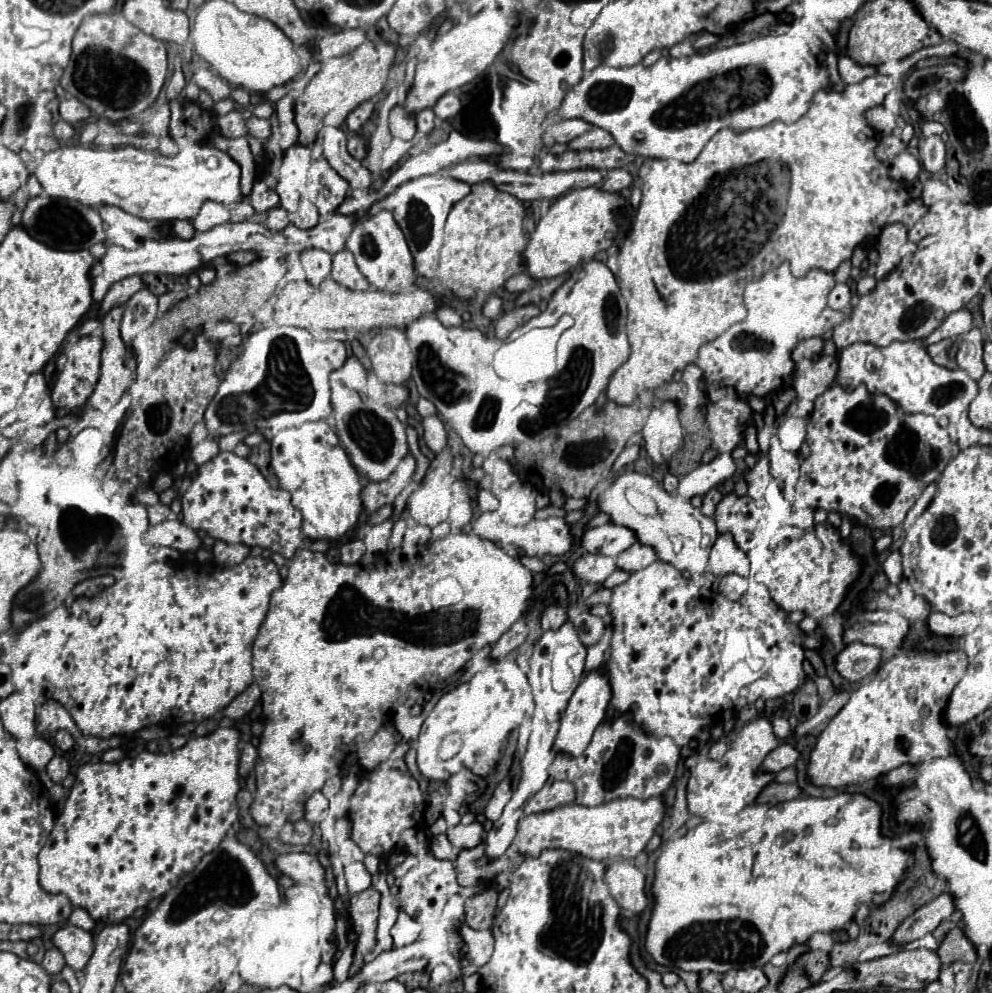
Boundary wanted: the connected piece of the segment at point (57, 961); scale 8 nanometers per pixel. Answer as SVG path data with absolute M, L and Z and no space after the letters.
M50 948L48 952L46 952L46 956L44 956L44 960L42 960L42 968L50 974L50 976L58 976L60 972L62 972L62 968L64 968L64 956L60 954L60 950L56 950L56 948Z

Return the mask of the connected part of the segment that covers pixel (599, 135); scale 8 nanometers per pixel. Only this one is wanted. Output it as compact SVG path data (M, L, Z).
M592 126L588 132L584 132L582 136L574 138L568 144L570 150L592 150L592 148L602 150L602 148L610 148L610 146L614 146L614 138L606 130L596 128L596 126Z

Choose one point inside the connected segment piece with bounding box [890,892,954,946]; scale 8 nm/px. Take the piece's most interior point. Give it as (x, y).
(925, 919)

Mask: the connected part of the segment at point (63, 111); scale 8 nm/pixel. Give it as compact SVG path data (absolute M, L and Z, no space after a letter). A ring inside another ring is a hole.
M68 98L68 100L62 100L60 102L60 116L70 122L70 124L76 124L76 122L82 122L82 120L88 120L90 118L90 110L86 104L78 102L78 98Z

